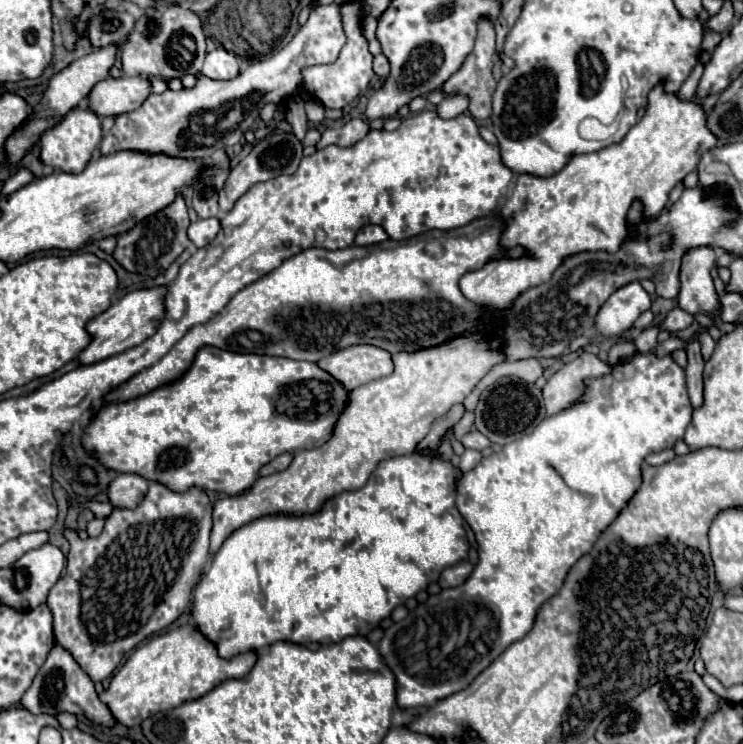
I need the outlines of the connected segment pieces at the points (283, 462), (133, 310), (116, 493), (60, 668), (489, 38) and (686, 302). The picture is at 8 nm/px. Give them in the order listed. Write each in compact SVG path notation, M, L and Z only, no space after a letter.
M286 452L286 454L280 454L278 458L274 458L272 462L268 462L262 470L260 470L260 476L270 476L270 474L274 474L274 472L280 472L280 470L286 470L288 466L290 466L290 462L292 462L292 458L294 458L294 454L292 452Z
M154 286L154 288L140 288L134 292L128 292L122 300L114 302L106 312L96 316L92 322L88 322L88 332L92 336L92 342L86 350L80 352L78 360L82 364L94 364L100 360L106 360L114 354L120 354L128 348L134 348L142 344L146 338L154 336L164 314L164 296L168 292L168 286Z
M120 474L108 488L110 502L118 508L134 508L146 496L148 480L138 474Z
M54 646L54 650L48 654L46 662L38 670L32 686L26 690L20 704L32 714L58 716L62 712L70 712L70 714L84 714L92 718L96 724L106 724L106 726L114 724L114 718L108 714L108 706L100 702L92 680L78 666L78 662L66 650L62 650L62 646Z
M482 18L478 22L478 36L476 36L476 44L474 50L466 56L464 64L460 66L460 70L456 74L452 74L448 78L448 82L444 84L444 90L450 94L464 94L470 98L470 114L476 120L486 120L492 114L492 94L494 94L494 86L496 80L492 78L492 58L496 52L496 44L494 44L494 24L488 18Z
M690 250L690 254L686 254L680 270L682 290L678 294L678 308L688 314L706 314L710 318L720 318L722 304L718 300L710 274L714 262L714 250Z

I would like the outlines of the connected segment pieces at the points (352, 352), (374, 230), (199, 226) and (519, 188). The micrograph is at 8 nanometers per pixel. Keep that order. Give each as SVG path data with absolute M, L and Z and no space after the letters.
M366 344L338 350L328 358L322 358L318 366L338 378L338 382L342 382L346 390L354 390L366 382L390 376L394 370L390 352Z
M368 224L368 226L364 226L364 228L356 234L354 244L356 244L356 246L372 246L372 244L384 242L386 238L388 238L388 234L386 234L386 230L384 230L382 226Z
M200 218L200 220L190 224L188 236L198 248L202 248L202 246L208 246L216 238L218 230L220 230L220 220L218 218Z
M664 82L656 84L652 92L648 94L648 106L646 114L640 118L640 122L630 128L630 132L624 136L620 144L606 146L598 152L592 154L578 154L574 156L558 174L550 178L540 178L532 174L520 174L512 196L506 200L506 204L496 210L504 220L506 220L506 230L502 234L502 246L504 248L514 248L514 246L524 246L530 250L530 258L520 258L520 260L498 260L486 264L482 270L470 272L462 276L460 288L470 298L472 302L484 304L492 310L506 308L522 290L528 290L530 286L538 286L542 282L548 282L554 270L560 266L562 258L570 254L578 254L584 250L596 252L614 252L618 246L628 238L630 234L636 234L634 230L628 230L626 224L626 212L632 206L634 198L640 198L644 202L646 214L660 214L662 206L668 202L670 190L692 170L696 170L696 164L700 156L714 148L717 139L706 126L706 112L700 104L692 100L680 100L676 92L666 92Z

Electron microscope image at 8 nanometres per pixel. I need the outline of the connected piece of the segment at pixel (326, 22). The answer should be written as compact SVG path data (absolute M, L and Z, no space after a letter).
M338 4L320 6L320 8L312 10L308 22L296 32L296 36L290 40L288 46L284 46L280 52L276 52L268 60L250 64L234 80L216 82L206 76L200 76L198 84L194 88L166 90L164 94L150 94L140 108L116 116L112 130L104 136L106 140L102 138L100 152L112 154L112 152L120 152L120 150L134 150L134 152L144 152L144 154L166 154L170 158L186 158L186 160L194 160L194 162L210 158L216 150L222 150L222 148L228 148L228 146L234 146L236 142L240 142L240 130L248 130L252 126L260 108L266 102L278 104L278 102L298 94L298 84L302 82L302 74L300 74L302 66L334 62L334 58L338 56L338 50L342 50L344 42L346 42L346 36L342 34L342 20L340 20Z

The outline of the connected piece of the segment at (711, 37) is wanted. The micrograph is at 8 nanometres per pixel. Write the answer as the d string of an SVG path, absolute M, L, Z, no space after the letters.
M706 31L702 38L702 52L712 52L720 44L720 40L722 40L720 36L722 34L718 34L718 32Z

